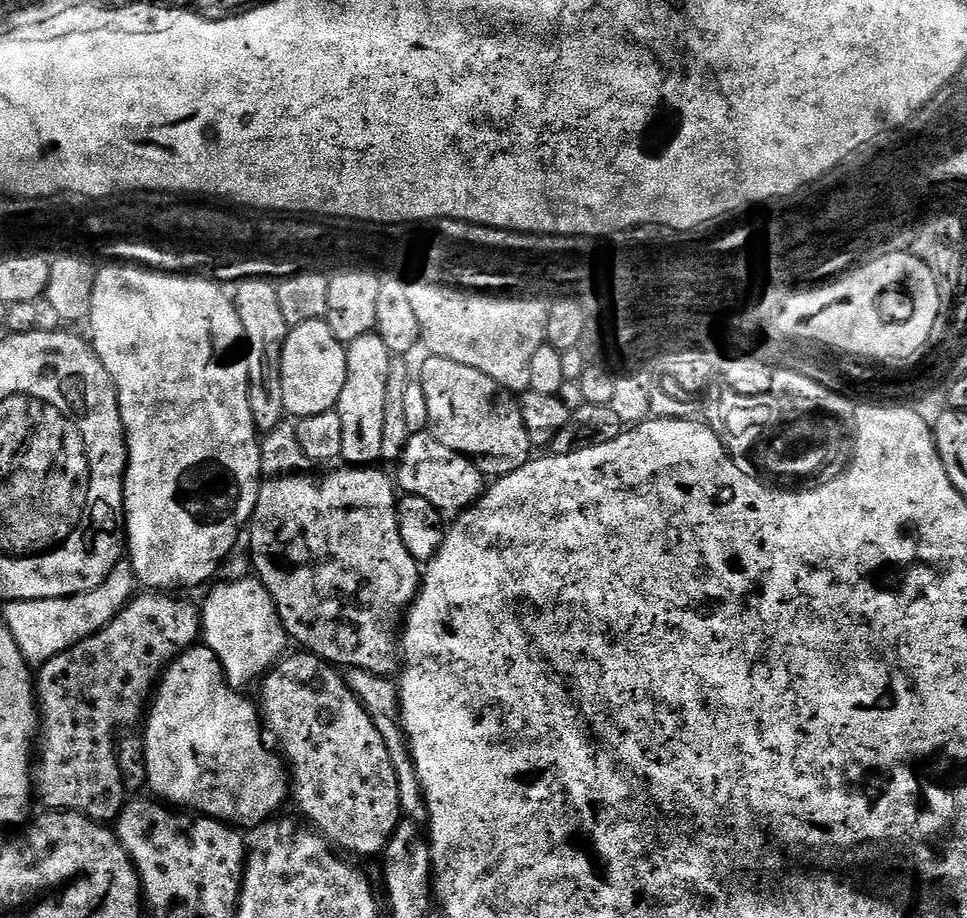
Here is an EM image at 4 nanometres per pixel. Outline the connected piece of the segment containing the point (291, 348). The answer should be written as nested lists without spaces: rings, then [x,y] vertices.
[[[327,319],[295,325],[289,331],[280,359],[280,389],[285,413],[301,420],[333,411],[346,386],[347,357],[347,347],[334,338],[334,330],[330,330]]]

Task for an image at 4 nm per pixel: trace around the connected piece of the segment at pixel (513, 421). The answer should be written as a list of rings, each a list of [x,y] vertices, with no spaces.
[[[431,356],[426,366],[419,368],[419,384],[426,394],[428,428],[432,436],[450,446],[458,454],[475,464],[479,472],[488,478],[514,474],[533,459],[534,445],[526,434],[519,403],[513,393],[500,387],[494,378],[462,366],[462,362],[450,362],[450,358]]]

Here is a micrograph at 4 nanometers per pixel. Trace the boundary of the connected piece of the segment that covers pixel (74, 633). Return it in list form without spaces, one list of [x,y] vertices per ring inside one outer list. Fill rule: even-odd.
[[[121,562],[98,586],[89,592],[53,600],[10,600],[3,605],[2,619],[8,623],[10,634],[20,647],[29,665],[42,666],[50,658],[70,650],[78,642],[102,631],[115,616],[137,595],[138,581],[132,565]]]

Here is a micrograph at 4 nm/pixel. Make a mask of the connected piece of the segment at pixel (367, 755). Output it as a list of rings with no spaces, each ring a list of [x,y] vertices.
[[[300,650],[297,653],[297,656],[285,655],[263,677],[262,683],[259,685],[259,688],[261,687],[260,700],[258,699],[258,708],[262,713],[263,723],[266,725],[267,731],[269,728],[280,739],[280,744],[284,747],[284,752],[282,751],[283,759],[290,765],[291,799],[293,801],[296,799],[297,806],[304,811],[305,817],[303,816],[303,819],[313,829],[323,833],[337,849],[343,850],[345,853],[353,852],[356,856],[379,857],[384,849],[388,847],[388,840],[394,834],[394,830],[402,819],[399,804],[398,778],[395,777],[394,766],[391,765],[389,751],[386,750],[386,742],[384,741],[381,725],[377,721],[376,724],[372,721],[371,714],[360,705],[359,698],[348,689],[347,682],[339,676],[341,673],[333,665],[329,664],[327,660],[321,660],[319,656],[312,655],[310,652]]]

